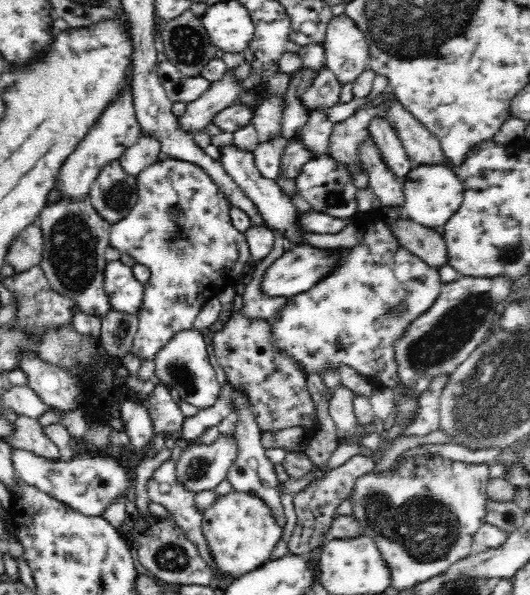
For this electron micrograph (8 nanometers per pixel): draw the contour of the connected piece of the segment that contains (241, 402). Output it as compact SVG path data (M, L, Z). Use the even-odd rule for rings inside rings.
M236 392L232 395L232 398L233 409L235 409L237 415L234 438L238 445L238 453L236 453L236 457L233 459L225 479L230 481L232 489L261 499L270 508L277 523L282 528L286 527L288 525L288 515L284 513L284 503L282 503L282 497L280 497L280 493L278 492L279 481L276 479L276 474L274 473L275 465L265 455L266 449L264 449L261 443L262 430L257 426L257 421L253 418L247 400L243 395Z

